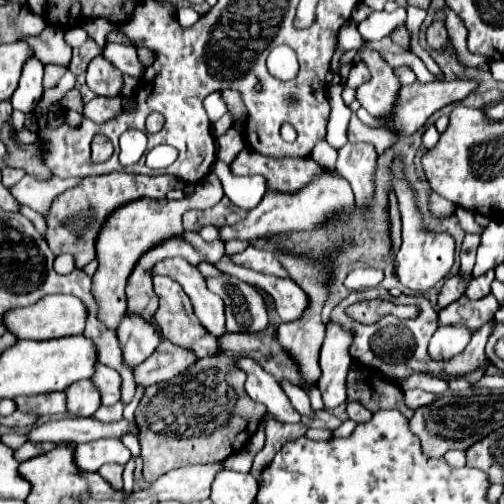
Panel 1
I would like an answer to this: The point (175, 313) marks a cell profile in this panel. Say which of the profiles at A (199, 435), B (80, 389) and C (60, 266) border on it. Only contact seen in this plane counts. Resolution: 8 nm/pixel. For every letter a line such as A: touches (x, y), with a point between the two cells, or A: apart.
A: touches (215, 352)
B: apart
C: apart

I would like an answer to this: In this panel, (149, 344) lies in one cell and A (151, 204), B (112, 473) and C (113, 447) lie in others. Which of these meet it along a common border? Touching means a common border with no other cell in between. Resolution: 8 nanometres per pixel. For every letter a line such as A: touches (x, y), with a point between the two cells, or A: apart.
A: touches (120, 321)
B: apart
C: apart

